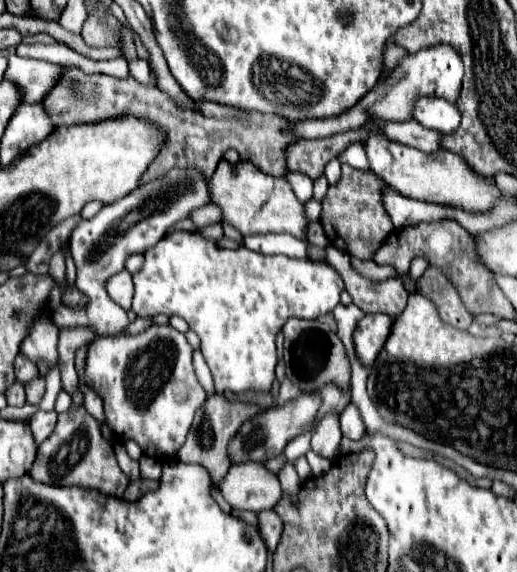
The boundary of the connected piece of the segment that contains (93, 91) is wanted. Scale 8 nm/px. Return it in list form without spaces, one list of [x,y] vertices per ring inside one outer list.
[[[70,64],[64,68],[66,72],[70,72],[70,76],[66,76],[66,80],[58,80],[58,84],[50,90],[50,96],[46,96],[46,100],[40,102],[46,108],[46,112],[50,112],[50,120],[54,120],[54,130],[64,124],[98,124],[102,120],[132,114],[136,118],[152,120],[164,134],[164,142],[156,158],[150,162],[148,170],[142,174],[140,186],[148,184],[150,180],[166,176],[166,172],[172,168],[196,168],[206,178],[210,178],[218,160],[224,156],[228,148],[238,150],[242,160],[250,160],[270,176],[282,176],[288,170],[284,146],[294,142],[296,138],[292,134],[290,136],[282,134],[282,128],[288,124],[288,120],[276,114],[254,112],[250,122],[204,118],[202,114],[196,114],[192,110],[180,110],[168,98],[168,94],[158,90],[154,84],[142,86],[134,78],[120,80],[108,74],[86,74],[78,66]]]

